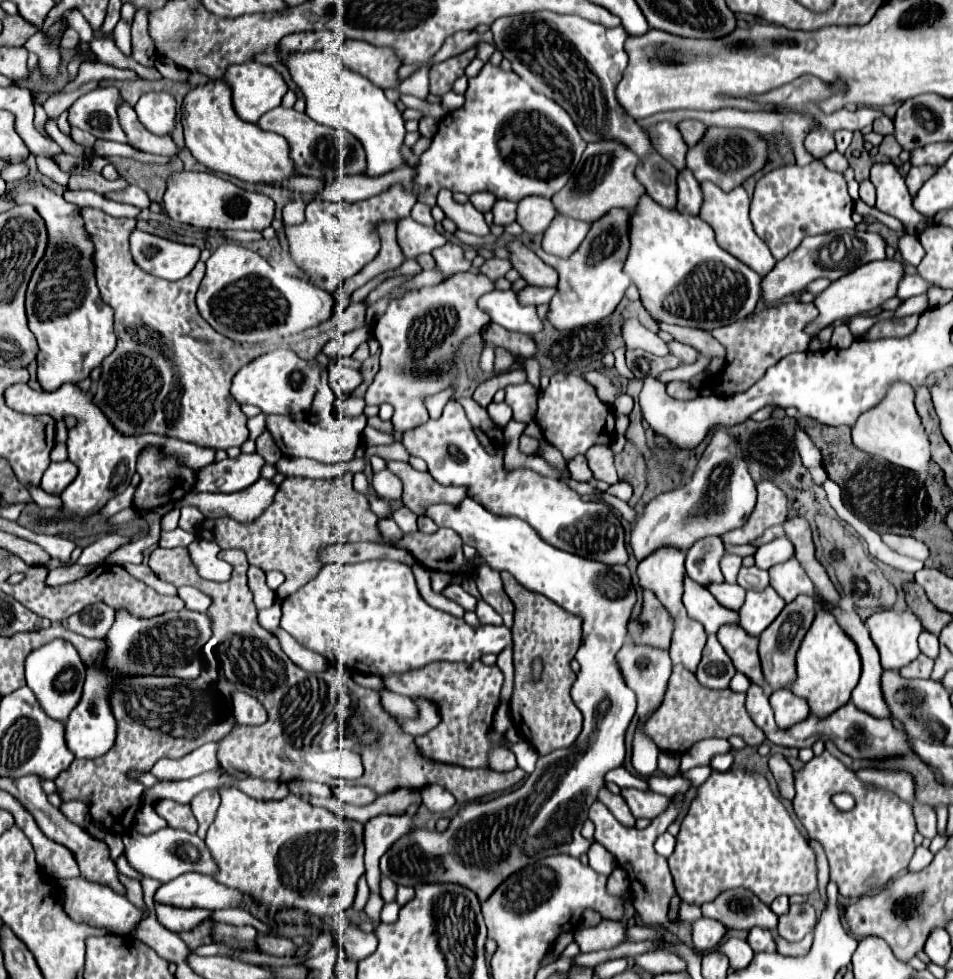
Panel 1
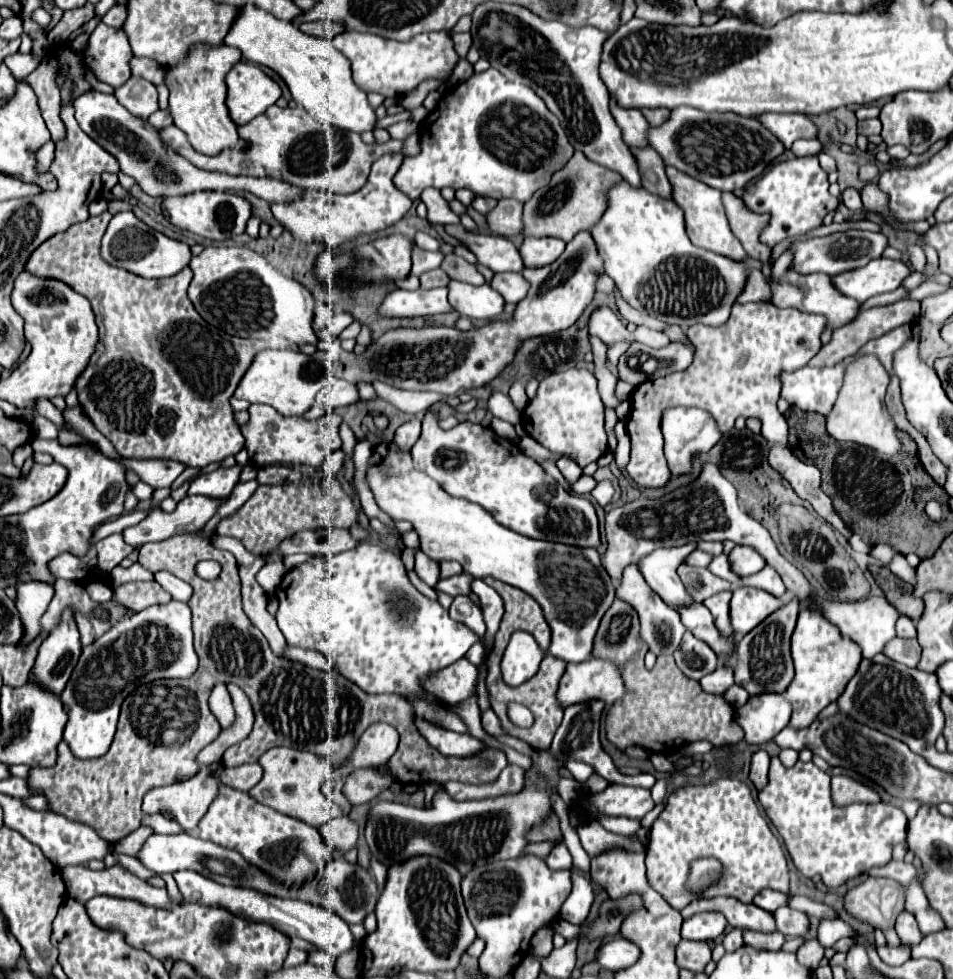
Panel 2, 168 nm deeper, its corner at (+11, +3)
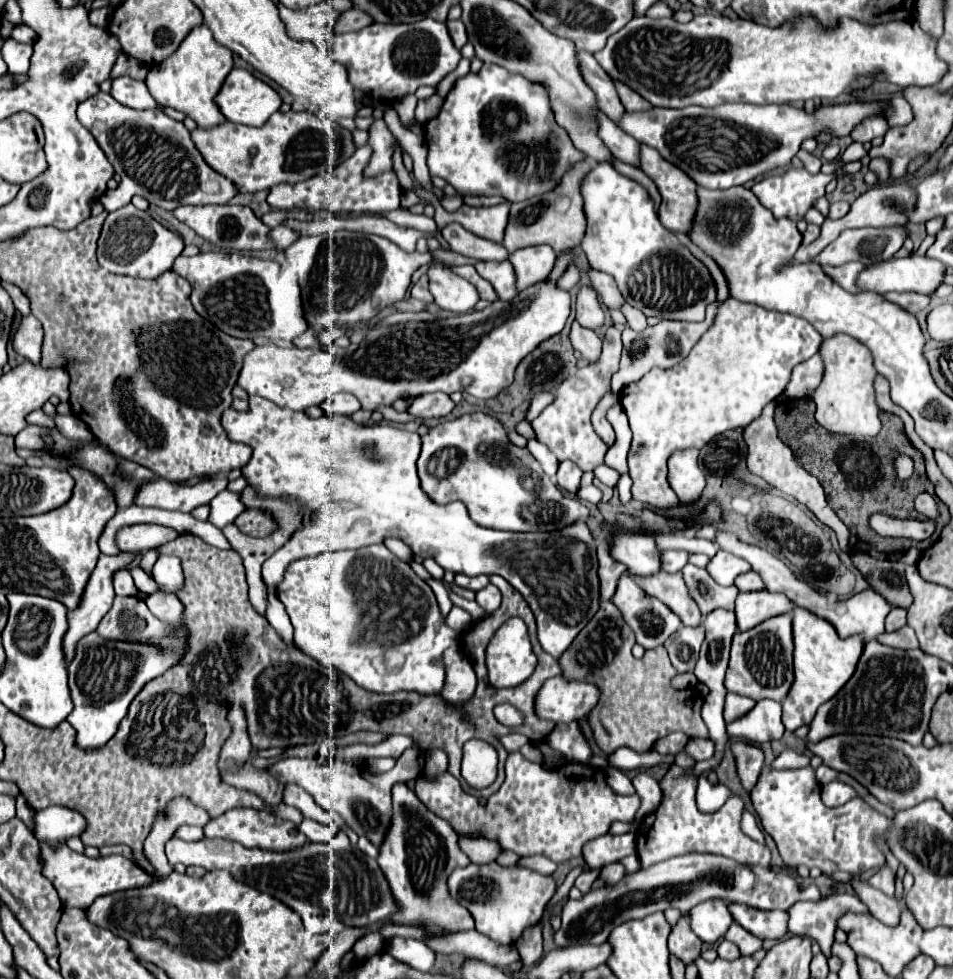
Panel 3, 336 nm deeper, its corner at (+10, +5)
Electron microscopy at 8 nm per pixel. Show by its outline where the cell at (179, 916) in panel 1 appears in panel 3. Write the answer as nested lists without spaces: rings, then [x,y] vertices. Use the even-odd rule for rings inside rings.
[[[41,843],[41,873],[55,885],[59,899],[63,901],[63,907],[77,907],[77,909],[87,909],[101,895],[143,887],[153,881],[153,877],[149,877],[145,871],[133,865],[133,861],[127,857],[111,855],[111,857],[89,859],[81,853],[71,851],[67,845],[49,847],[49,843]]]

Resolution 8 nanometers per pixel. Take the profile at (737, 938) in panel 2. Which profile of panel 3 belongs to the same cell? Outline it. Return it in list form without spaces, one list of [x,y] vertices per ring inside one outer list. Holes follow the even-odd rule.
[[[723,941],[723,943],[717,947],[717,953],[719,953],[721,959],[737,959],[737,955],[741,955],[739,949],[737,949],[737,945],[731,943],[731,941]]]

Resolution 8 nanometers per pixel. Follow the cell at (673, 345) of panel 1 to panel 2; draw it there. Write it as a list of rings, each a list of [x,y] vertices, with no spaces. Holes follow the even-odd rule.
[[[638,327],[638,329],[634,331],[634,337],[636,337],[638,343],[648,345],[648,347],[654,347],[654,349],[662,349],[664,345],[670,343],[670,339],[668,339],[666,333],[652,331],[652,329],[648,329],[648,327]]]

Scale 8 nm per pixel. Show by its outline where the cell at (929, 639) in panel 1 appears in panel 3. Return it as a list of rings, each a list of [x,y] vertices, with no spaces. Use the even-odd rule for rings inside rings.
[[[893,607],[885,619],[885,629],[887,631],[897,631],[901,629],[903,625],[907,623],[907,611],[905,609],[899,609],[899,607]]]

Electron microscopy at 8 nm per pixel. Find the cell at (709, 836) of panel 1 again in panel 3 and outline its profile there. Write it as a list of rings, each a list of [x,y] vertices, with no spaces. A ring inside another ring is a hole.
[[[671,765],[665,777],[659,781],[661,785],[661,805],[643,819],[641,827],[635,833],[635,845],[637,855],[641,861],[641,867],[651,867],[655,863],[661,863],[665,859],[685,855],[685,853],[713,853],[721,857],[729,857],[741,865],[761,865],[769,867],[771,853],[765,845],[749,839],[741,829],[741,813],[743,813],[743,801],[737,795],[731,795],[729,801],[715,813],[701,813],[695,803],[695,789],[697,789],[697,777],[693,773],[685,773],[685,769]]]

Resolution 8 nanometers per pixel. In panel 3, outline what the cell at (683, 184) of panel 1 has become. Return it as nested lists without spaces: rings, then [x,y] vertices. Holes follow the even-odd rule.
[[[597,111],[597,135],[603,139],[603,143],[609,147],[609,151],[625,161],[637,167],[637,155],[639,155],[639,143],[627,135],[623,129],[619,129],[609,117],[605,117],[601,111]]]

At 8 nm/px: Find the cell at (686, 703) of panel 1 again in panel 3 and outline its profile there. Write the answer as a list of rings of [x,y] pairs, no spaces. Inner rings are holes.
[[[605,601],[601,603],[595,617],[577,635],[577,639],[573,639],[569,651],[559,657],[561,675],[565,679],[591,681],[601,691],[599,705],[595,707],[595,743],[605,743],[605,735],[609,735],[609,739],[617,743],[613,751],[619,747],[629,747],[637,753],[645,753],[655,741],[675,731],[683,731],[687,737],[707,739],[707,727],[701,719],[703,697],[693,689],[673,691],[669,687],[669,681],[677,675],[677,671],[673,669],[665,647],[661,645],[647,649],[643,659],[635,659],[631,655],[633,645],[635,635],[631,627],[623,621],[619,609],[611,601]]]

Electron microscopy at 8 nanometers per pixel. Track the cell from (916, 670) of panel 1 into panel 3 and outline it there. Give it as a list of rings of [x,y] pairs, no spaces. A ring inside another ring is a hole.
[[[909,625],[901,627],[901,629],[893,631],[893,633],[885,631],[885,633],[881,633],[877,637],[877,641],[883,643],[883,645],[889,645],[889,647],[895,647],[895,649],[917,649],[919,647],[915,631]]]

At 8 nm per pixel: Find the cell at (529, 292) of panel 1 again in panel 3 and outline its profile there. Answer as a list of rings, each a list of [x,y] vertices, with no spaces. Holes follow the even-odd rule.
[[[477,261],[475,263],[477,273],[487,279],[493,289],[499,293],[501,301],[509,301],[515,297],[515,271],[509,261],[493,263],[493,261]]]

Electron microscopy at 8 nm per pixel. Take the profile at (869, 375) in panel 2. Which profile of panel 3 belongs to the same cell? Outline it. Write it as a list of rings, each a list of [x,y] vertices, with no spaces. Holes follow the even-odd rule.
[[[833,335],[821,343],[821,359],[825,363],[825,377],[813,393],[813,401],[817,405],[815,419],[821,427],[831,433],[843,435],[867,435],[875,437],[881,429],[879,407],[875,403],[873,379],[877,375],[873,367],[873,357],[865,345],[847,335]]]

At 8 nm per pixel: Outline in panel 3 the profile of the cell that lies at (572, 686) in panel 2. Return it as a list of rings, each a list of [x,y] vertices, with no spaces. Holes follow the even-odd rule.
[[[553,677],[543,683],[541,691],[537,693],[535,707],[539,719],[553,721],[555,725],[579,721],[592,753],[607,759],[608,756],[595,743],[590,725],[582,724],[587,722],[587,713],[597,705],[597,701],[599,701],[599,689],[595,685]]]

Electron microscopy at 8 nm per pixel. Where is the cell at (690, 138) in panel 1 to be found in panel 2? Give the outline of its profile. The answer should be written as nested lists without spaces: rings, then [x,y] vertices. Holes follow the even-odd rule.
[[[642,109],[642,113],[652,127],[660,127],[670,117],[670,109]]]

